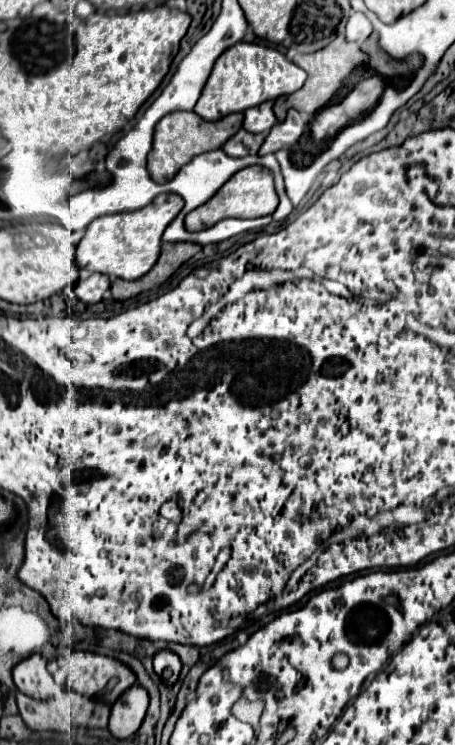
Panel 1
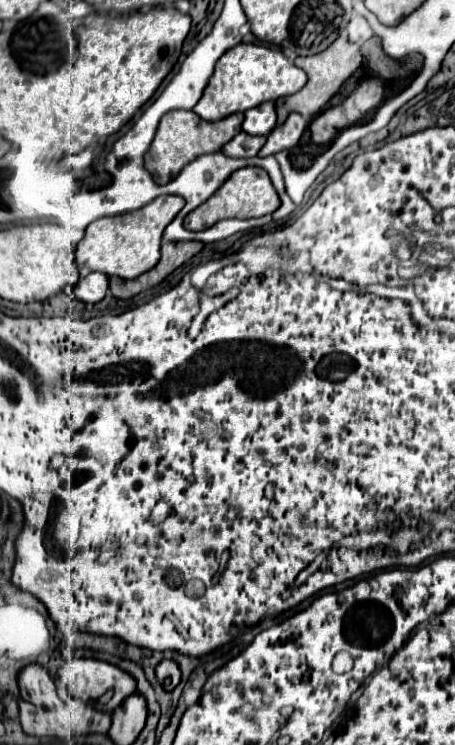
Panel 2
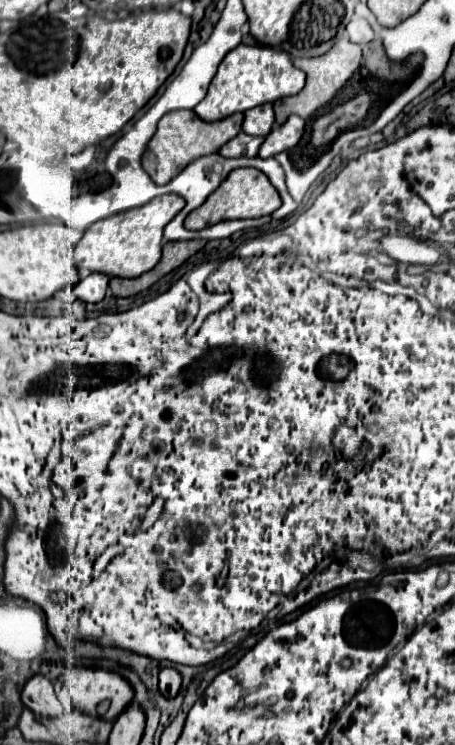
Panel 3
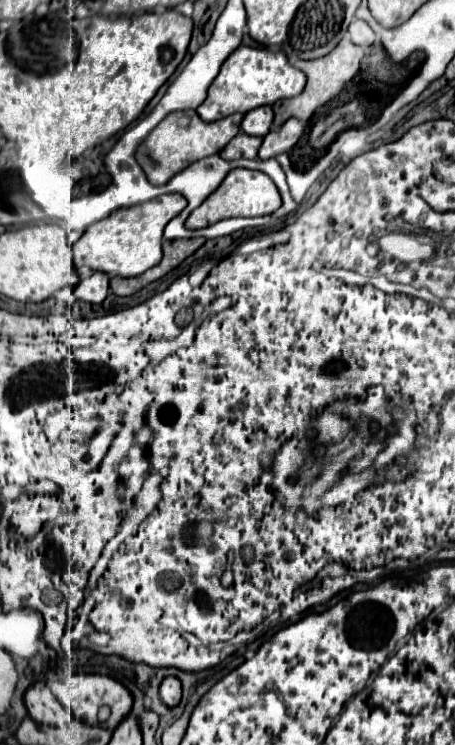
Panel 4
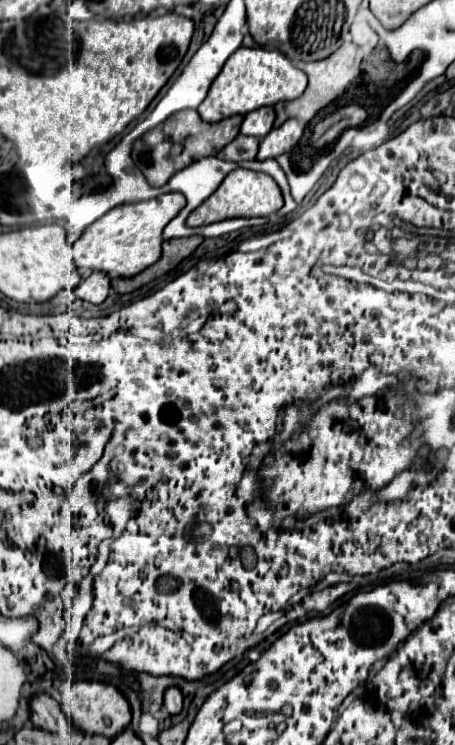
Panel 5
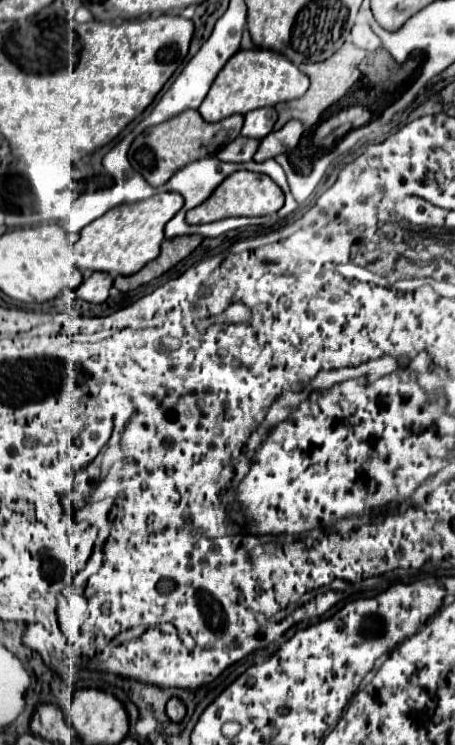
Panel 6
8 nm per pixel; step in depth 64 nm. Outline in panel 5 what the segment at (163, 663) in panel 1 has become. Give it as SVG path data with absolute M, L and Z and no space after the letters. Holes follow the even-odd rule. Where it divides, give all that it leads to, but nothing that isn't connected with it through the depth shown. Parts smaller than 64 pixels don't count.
M170 686L166 688L164 694L164 706L170 714L178 714L182 710L182 692L178 690L178 686Z

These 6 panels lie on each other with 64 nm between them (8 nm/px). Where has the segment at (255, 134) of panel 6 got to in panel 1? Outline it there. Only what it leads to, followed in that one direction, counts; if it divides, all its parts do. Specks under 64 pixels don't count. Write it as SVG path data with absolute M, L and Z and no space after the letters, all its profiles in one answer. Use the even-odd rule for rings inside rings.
M262 102L262 106L254 106L254 110L246 110L244 112L244 128L252 134L268 132L276 124L272 104L274 102Z

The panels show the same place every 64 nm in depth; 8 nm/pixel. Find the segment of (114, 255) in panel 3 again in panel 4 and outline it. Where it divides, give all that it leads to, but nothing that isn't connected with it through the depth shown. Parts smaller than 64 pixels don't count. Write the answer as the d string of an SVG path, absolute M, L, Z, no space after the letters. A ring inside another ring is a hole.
M164 194L150 202L122 208L108 218L92 224L82 238L74 244L74 264L90 266L92 270L106 272L110 278L134 278L162 260L162 232L164 226L186 208L182 194Z

